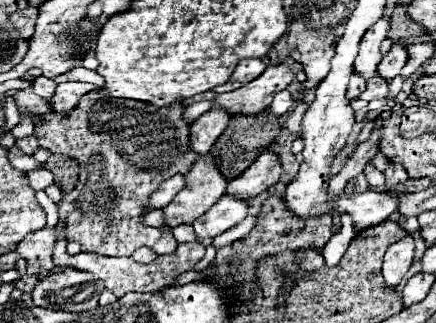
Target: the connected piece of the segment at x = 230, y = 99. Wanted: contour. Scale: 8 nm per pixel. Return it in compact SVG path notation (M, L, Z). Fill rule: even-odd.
M287 58L283 64L267 66L265 72L259 78L255 78L253 82L237 88L233 92L217 94L213 98L213 106L223 108L231 116L237 116L237 114L257 116L271 106L273 96L277 92L285 90L301 68L303 66L291 58Z

